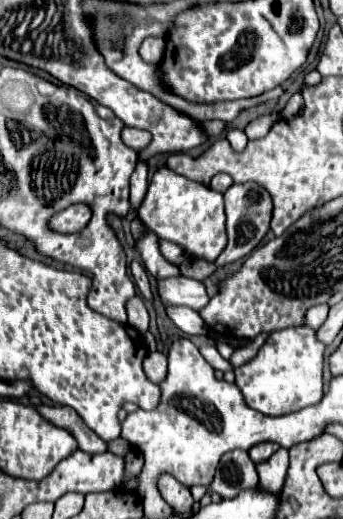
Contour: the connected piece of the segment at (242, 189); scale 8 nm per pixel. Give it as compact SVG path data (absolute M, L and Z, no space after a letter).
M247 181L247 183L233 183L227 191L225 191L225 215L227 215L227 235L229 235L229 243L225 247L225 251L213 261L213 263L191 263L191 259L187 259L185 263L179 265L181 275L185 277L193 277L193 279L207 279L215 269L233 263L245 255L249 255L267 235L269 231L269 221L271 221L271 211L273 211L273 199L269 195L269 191L265 187L261 187L255 181Z

